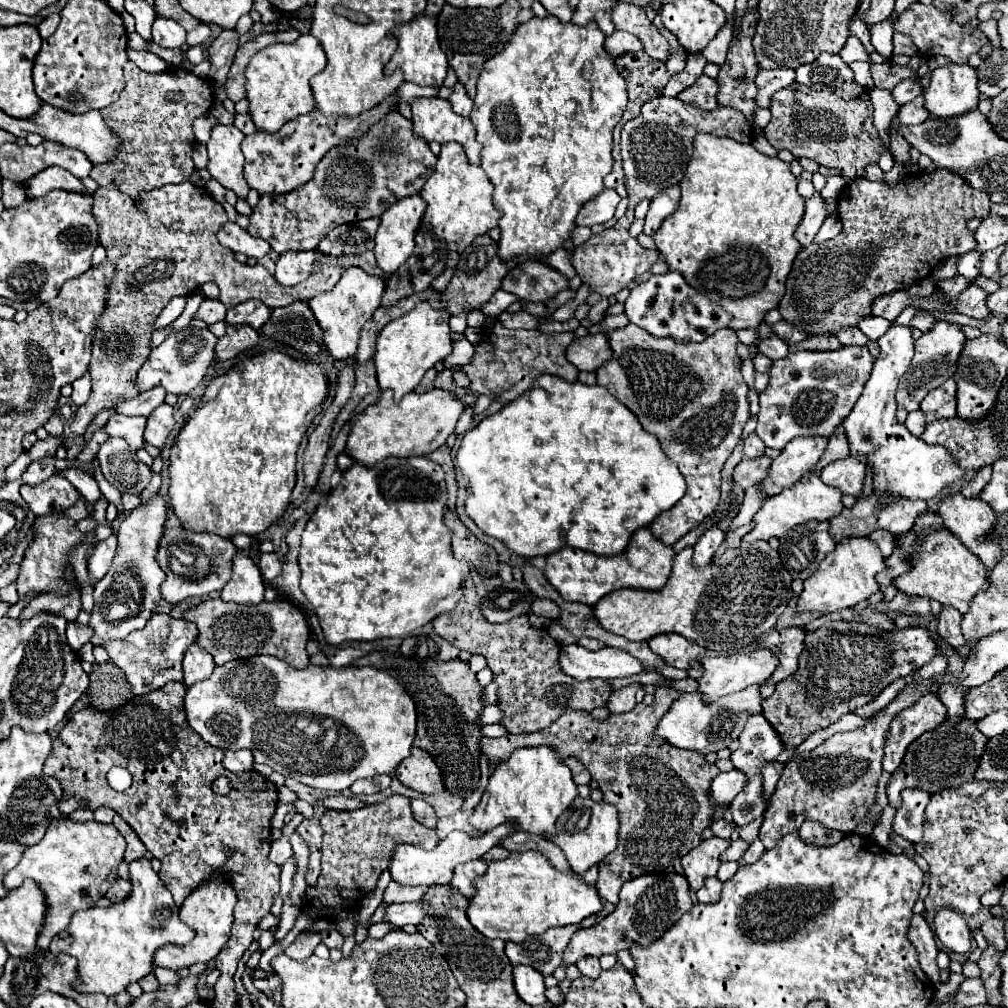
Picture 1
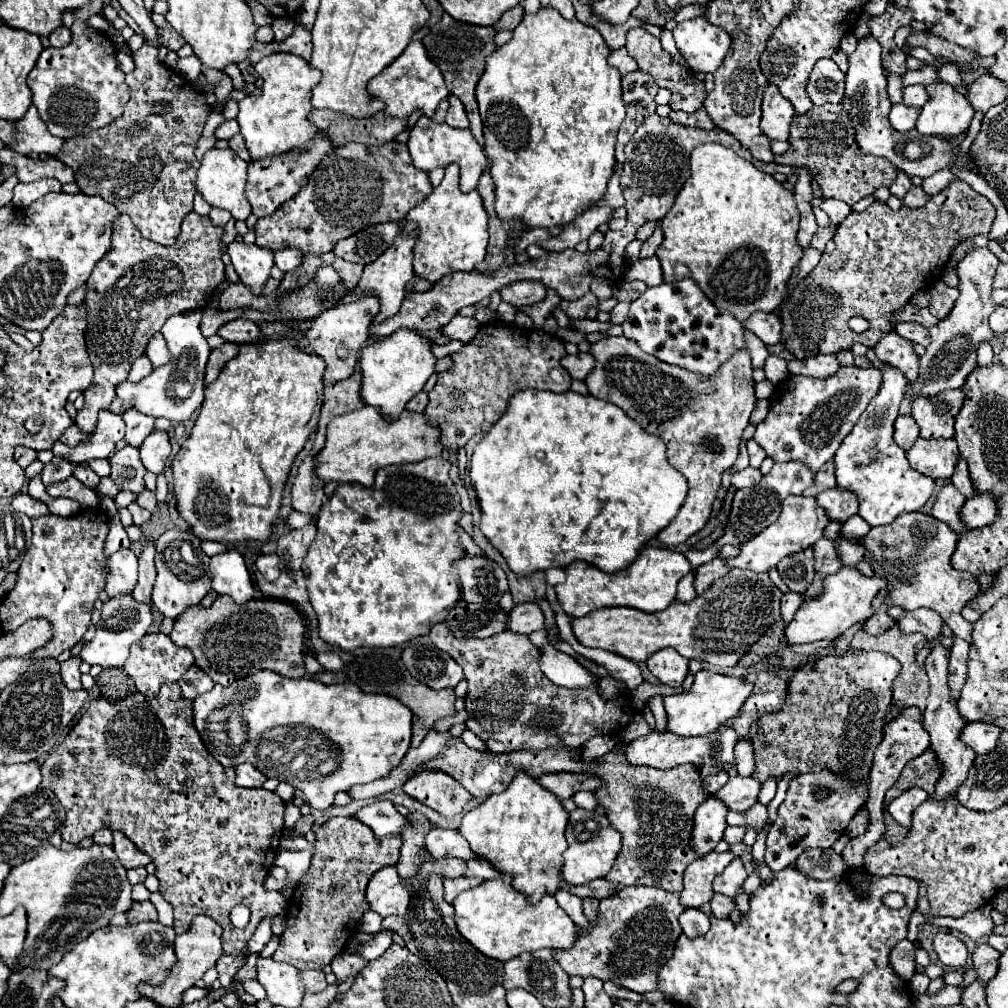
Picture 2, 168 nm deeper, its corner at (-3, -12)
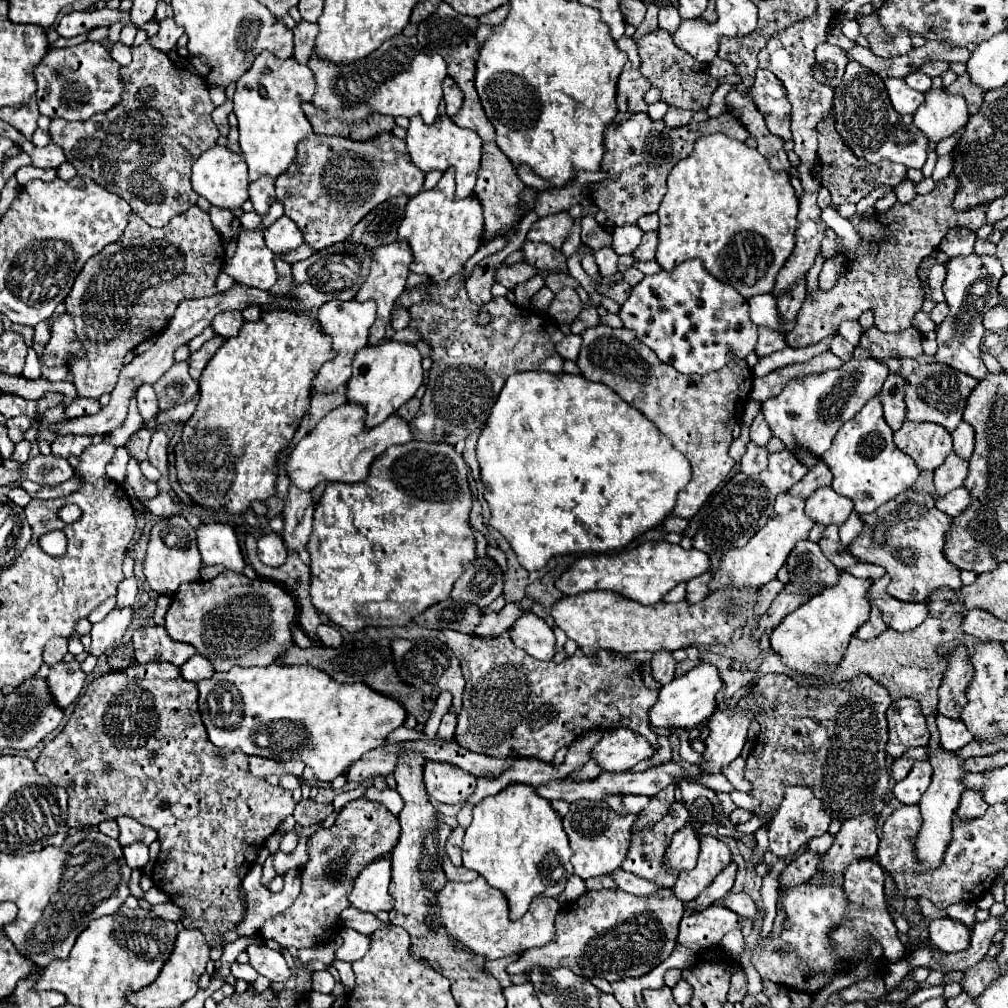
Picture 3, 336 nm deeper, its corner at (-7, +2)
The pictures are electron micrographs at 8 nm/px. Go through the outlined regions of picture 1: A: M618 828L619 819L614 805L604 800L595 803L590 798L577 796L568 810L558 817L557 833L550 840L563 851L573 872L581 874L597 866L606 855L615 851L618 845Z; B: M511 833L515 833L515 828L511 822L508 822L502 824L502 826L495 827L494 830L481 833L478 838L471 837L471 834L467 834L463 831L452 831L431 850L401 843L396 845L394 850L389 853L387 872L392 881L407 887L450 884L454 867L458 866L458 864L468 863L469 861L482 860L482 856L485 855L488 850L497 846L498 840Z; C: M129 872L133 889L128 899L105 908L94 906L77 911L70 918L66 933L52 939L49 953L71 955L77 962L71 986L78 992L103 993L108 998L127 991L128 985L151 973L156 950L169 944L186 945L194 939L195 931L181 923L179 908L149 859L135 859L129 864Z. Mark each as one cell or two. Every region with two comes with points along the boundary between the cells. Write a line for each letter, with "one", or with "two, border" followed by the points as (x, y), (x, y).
A: one
B: one
C: one

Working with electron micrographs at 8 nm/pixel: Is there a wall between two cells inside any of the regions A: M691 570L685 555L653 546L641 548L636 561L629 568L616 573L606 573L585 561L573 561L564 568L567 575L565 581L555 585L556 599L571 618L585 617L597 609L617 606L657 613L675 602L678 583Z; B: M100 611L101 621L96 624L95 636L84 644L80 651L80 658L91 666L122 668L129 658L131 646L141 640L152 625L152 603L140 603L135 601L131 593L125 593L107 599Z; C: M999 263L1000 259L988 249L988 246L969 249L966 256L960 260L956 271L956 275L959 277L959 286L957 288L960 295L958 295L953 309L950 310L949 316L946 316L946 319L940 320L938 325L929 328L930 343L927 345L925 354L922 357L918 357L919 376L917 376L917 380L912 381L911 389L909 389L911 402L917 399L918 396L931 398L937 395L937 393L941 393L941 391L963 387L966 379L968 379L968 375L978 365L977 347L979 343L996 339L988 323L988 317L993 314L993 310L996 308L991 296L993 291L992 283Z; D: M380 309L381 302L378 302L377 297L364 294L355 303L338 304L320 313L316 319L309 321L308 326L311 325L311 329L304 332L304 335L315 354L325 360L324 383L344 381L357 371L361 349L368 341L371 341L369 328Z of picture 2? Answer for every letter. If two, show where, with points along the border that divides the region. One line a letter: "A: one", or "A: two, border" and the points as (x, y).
A: one
B: one
C: one
D: one

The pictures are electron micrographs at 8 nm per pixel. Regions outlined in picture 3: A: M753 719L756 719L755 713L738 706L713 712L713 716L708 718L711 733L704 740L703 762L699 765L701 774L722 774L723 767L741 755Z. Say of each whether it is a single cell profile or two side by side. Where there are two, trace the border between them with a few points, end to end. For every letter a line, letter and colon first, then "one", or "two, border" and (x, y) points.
A: one

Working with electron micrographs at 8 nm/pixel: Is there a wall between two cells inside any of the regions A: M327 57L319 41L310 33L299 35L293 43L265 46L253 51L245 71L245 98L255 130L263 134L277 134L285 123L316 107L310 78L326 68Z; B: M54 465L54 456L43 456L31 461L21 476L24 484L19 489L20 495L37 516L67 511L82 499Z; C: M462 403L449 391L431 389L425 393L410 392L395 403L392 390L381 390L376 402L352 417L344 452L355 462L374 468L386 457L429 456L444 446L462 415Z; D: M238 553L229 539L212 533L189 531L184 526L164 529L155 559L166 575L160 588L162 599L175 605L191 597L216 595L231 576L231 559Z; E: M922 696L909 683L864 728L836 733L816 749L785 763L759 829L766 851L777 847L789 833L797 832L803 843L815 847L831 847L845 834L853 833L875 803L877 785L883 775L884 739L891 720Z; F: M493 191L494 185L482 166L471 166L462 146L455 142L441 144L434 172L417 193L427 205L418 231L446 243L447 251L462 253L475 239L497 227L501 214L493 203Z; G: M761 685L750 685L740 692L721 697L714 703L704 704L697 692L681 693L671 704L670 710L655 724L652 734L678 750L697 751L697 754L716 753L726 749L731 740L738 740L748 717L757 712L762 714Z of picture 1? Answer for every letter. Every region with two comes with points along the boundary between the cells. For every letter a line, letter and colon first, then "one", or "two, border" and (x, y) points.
A: one
B: two, border (56, 472), (37, 484), (24, 484)
C: one
D: one
E: two, border (797, 832), (805, 821), (810, 820), (844, 834)
F: one
G: one

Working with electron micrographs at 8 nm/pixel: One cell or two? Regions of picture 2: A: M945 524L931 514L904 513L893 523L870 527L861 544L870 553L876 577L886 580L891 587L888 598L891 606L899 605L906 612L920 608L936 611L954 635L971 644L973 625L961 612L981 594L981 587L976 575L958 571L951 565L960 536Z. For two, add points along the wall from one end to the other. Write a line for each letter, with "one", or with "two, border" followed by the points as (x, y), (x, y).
A: one

